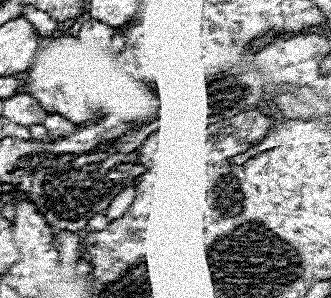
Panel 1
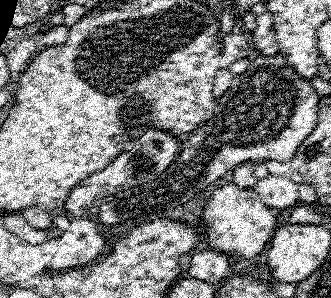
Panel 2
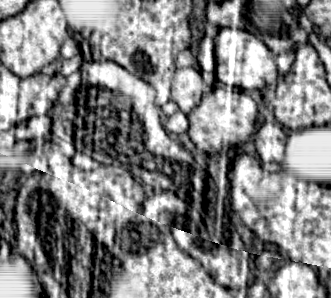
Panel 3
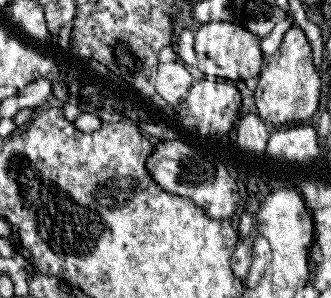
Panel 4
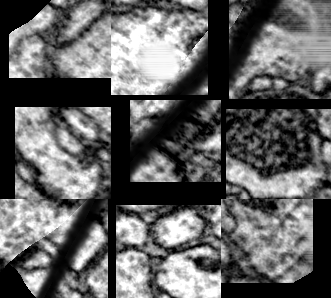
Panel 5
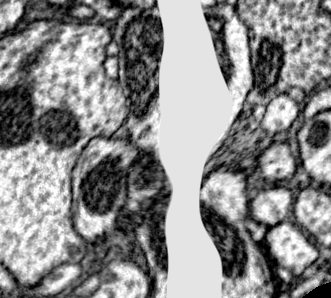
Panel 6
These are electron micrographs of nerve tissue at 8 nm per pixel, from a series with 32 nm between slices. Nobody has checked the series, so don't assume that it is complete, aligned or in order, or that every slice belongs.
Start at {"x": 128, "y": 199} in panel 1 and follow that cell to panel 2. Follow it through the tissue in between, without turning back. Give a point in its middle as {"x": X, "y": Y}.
{"x": 223, "y": 77}

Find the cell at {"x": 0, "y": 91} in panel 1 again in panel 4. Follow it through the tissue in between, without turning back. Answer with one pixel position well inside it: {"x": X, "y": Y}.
{"x": 186, "y": 47}

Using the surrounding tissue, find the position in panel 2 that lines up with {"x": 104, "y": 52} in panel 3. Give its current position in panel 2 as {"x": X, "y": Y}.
{"x": 328, "y": 117}

